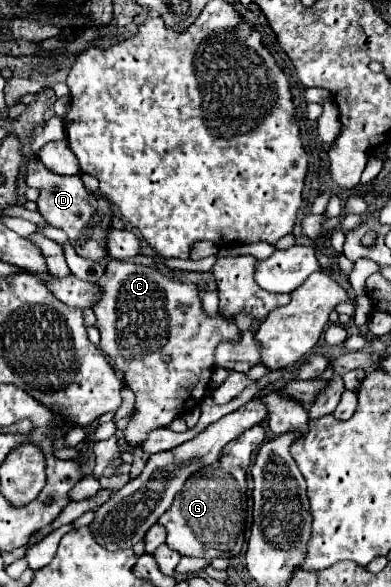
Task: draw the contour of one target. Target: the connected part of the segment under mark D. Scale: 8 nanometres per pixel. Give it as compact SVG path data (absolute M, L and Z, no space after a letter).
M33 160L29 164L27 170L27 186L39 188L41 196L37 198L39 204L39 214L55 228L61 228L67 236L71 246L75 248L75 252L81 258L89 258L89 260L103 260L103 220L105 220L105 230L111 226L111 206L107 200L91 194L83 182L79 174L73 176L59 176L51 170L47 170L43 166L41 160Z

